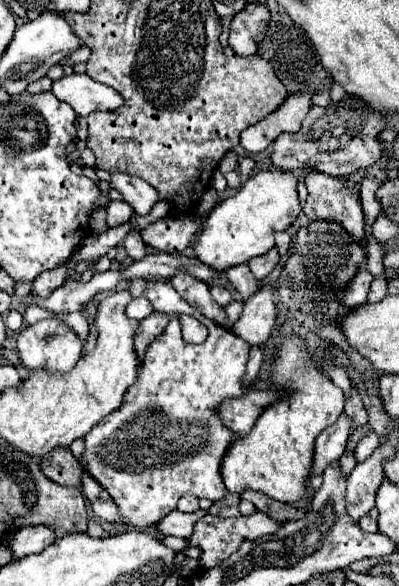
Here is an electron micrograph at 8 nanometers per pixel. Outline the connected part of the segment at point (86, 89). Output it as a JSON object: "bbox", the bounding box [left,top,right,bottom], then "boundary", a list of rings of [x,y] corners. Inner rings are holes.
{"bbox":[50,75,122,115],"boundary":[[[64,75],[52,83],[50,89],[60,101],[68,103],[78,115],[90,115],[92,111],[112,111],[122,105],[122,95],[112,87],[102,85],[88,75]]]}

